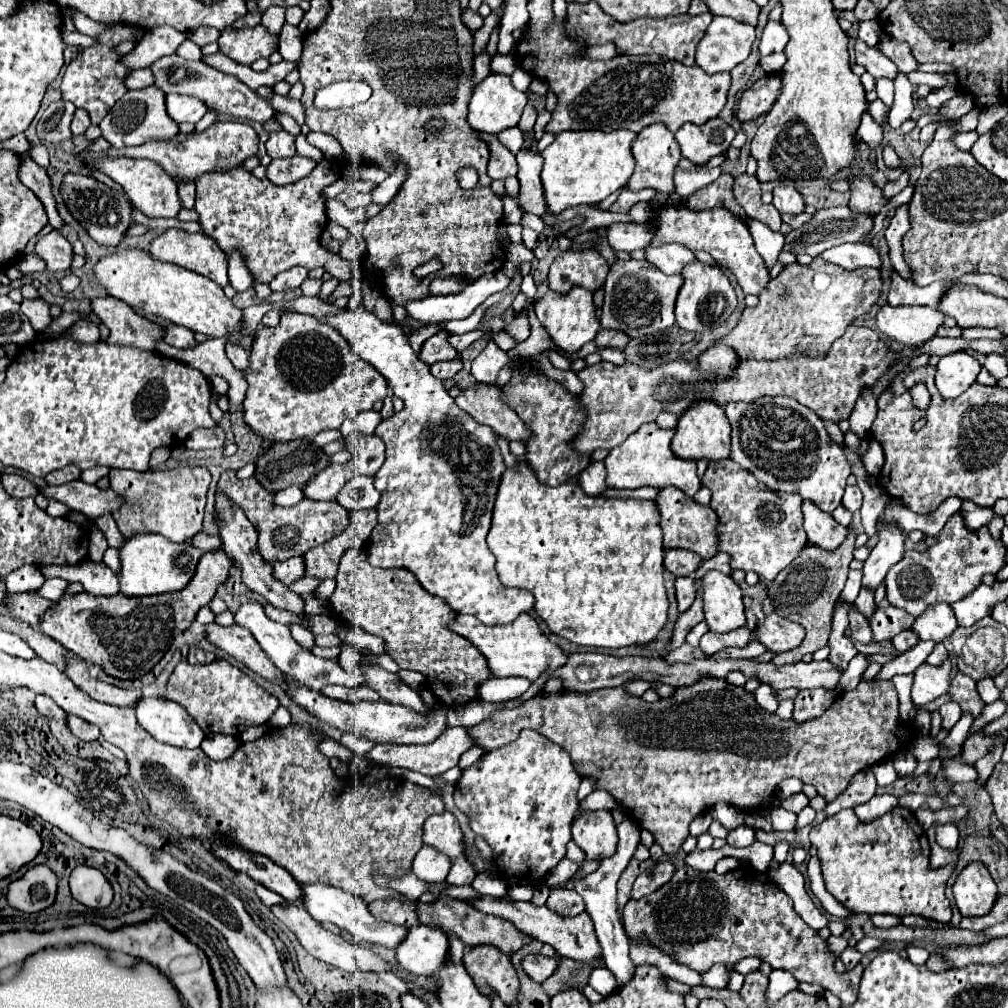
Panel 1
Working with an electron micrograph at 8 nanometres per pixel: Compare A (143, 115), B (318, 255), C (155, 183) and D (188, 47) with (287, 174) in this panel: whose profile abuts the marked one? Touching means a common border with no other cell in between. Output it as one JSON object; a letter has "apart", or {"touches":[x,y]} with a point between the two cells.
{"A":"apart","B":{"touches":[291,181]},"C":"apart","D":"apart"}

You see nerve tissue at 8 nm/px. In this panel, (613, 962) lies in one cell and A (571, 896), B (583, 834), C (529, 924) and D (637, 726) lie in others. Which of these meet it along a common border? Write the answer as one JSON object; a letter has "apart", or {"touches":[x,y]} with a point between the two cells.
{"A":{"touches":[581,896]},"B":{"touches":[616,845]},"C":{"touches":[596,935]},"D":{"touches":[635,821]}}

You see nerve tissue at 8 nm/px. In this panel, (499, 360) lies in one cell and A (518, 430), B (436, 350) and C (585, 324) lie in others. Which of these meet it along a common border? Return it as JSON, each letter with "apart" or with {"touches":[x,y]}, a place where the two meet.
{"A":{"touches":[486,383]},"B":"apart","C":"apart"}

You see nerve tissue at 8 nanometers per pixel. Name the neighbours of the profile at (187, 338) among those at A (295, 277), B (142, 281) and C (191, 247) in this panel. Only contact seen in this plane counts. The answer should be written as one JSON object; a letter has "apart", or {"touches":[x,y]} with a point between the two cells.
{"A":"apart","B":{"touches":[184,326]},"C":"apart"}

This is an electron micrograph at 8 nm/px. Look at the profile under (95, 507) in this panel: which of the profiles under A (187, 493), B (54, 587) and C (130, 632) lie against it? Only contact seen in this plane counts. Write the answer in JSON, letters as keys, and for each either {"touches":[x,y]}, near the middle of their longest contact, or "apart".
{"A":{"touches":[119,496]},"B":"apart","C":"apart"}

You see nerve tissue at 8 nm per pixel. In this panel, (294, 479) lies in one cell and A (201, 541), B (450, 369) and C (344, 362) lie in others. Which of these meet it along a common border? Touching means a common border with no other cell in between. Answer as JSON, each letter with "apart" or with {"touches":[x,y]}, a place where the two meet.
{"A":"apart","B":"apart","C":{"touches":[292,440]}}

